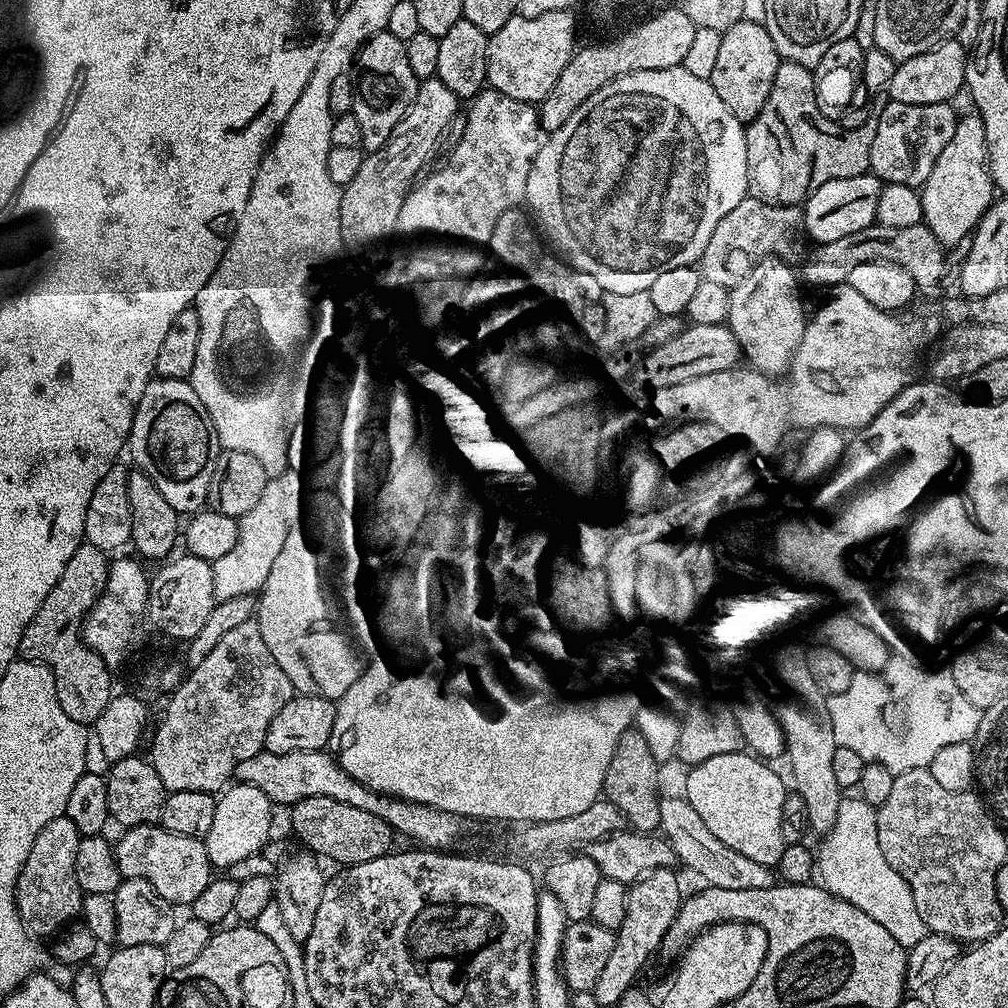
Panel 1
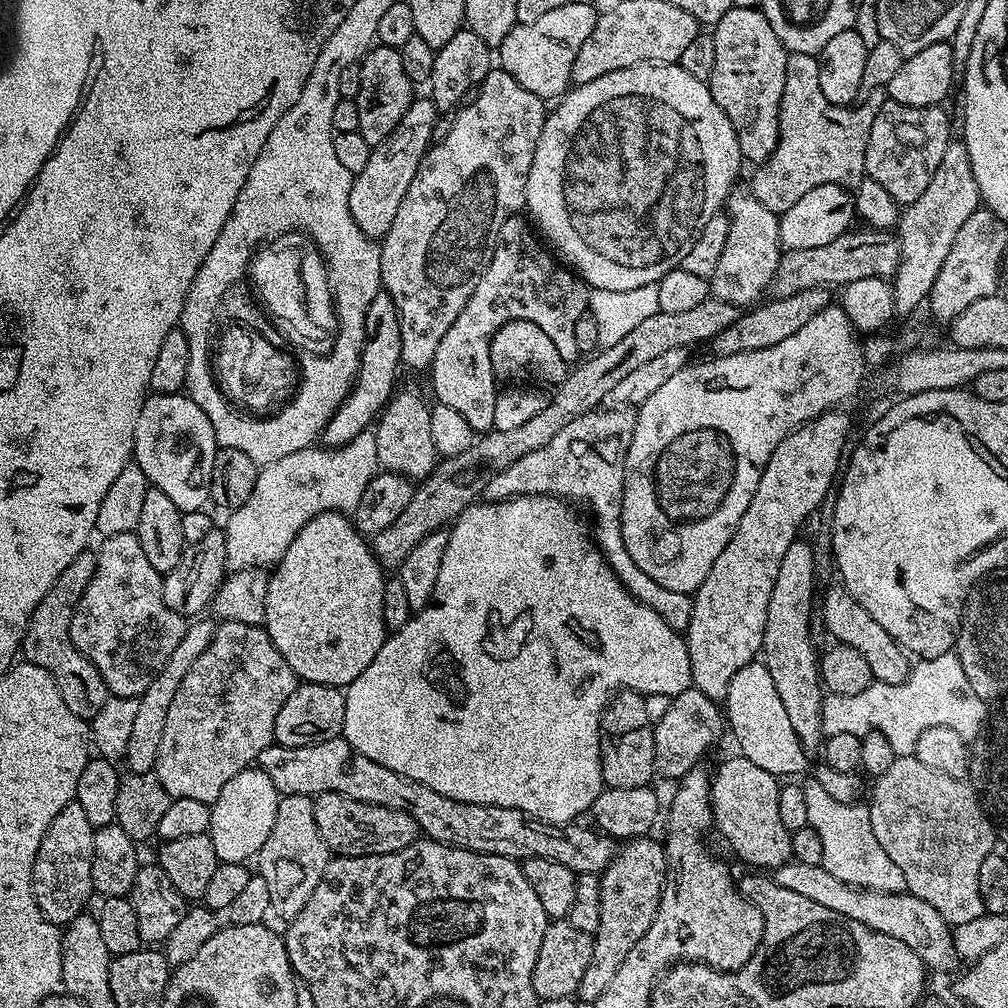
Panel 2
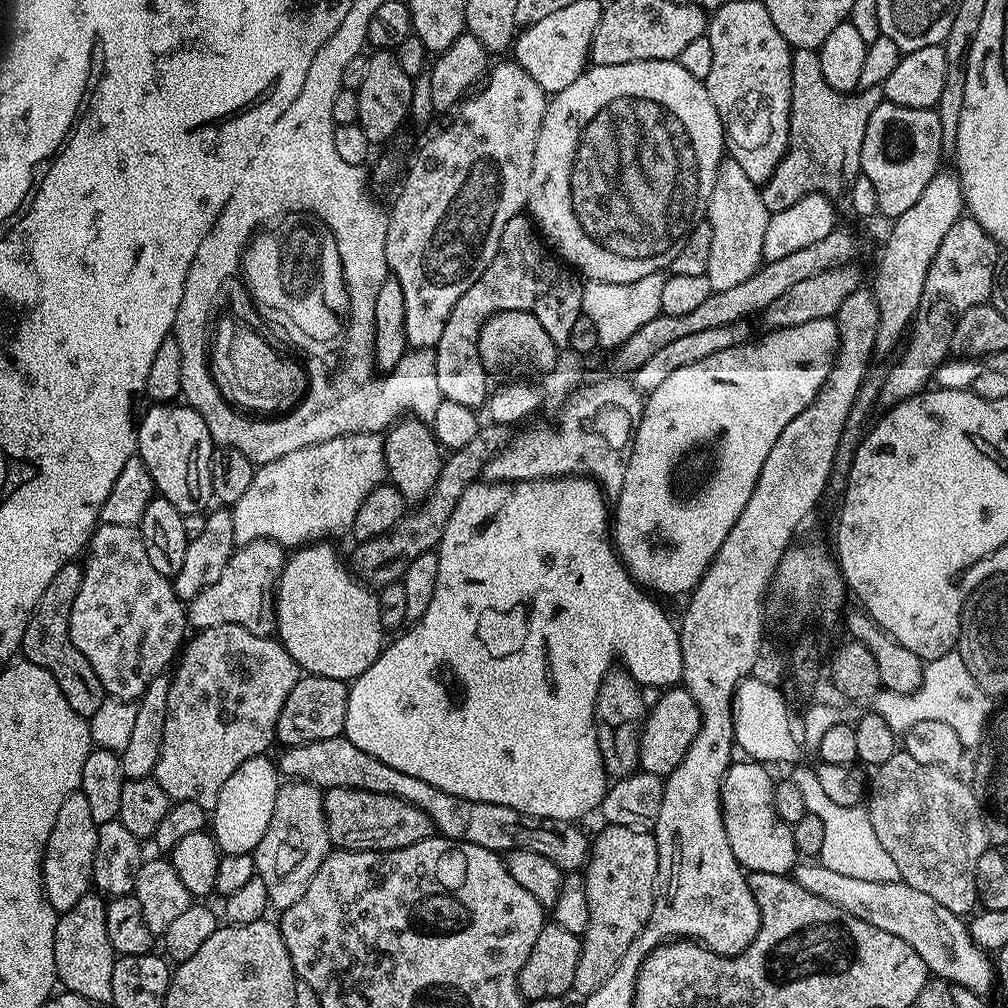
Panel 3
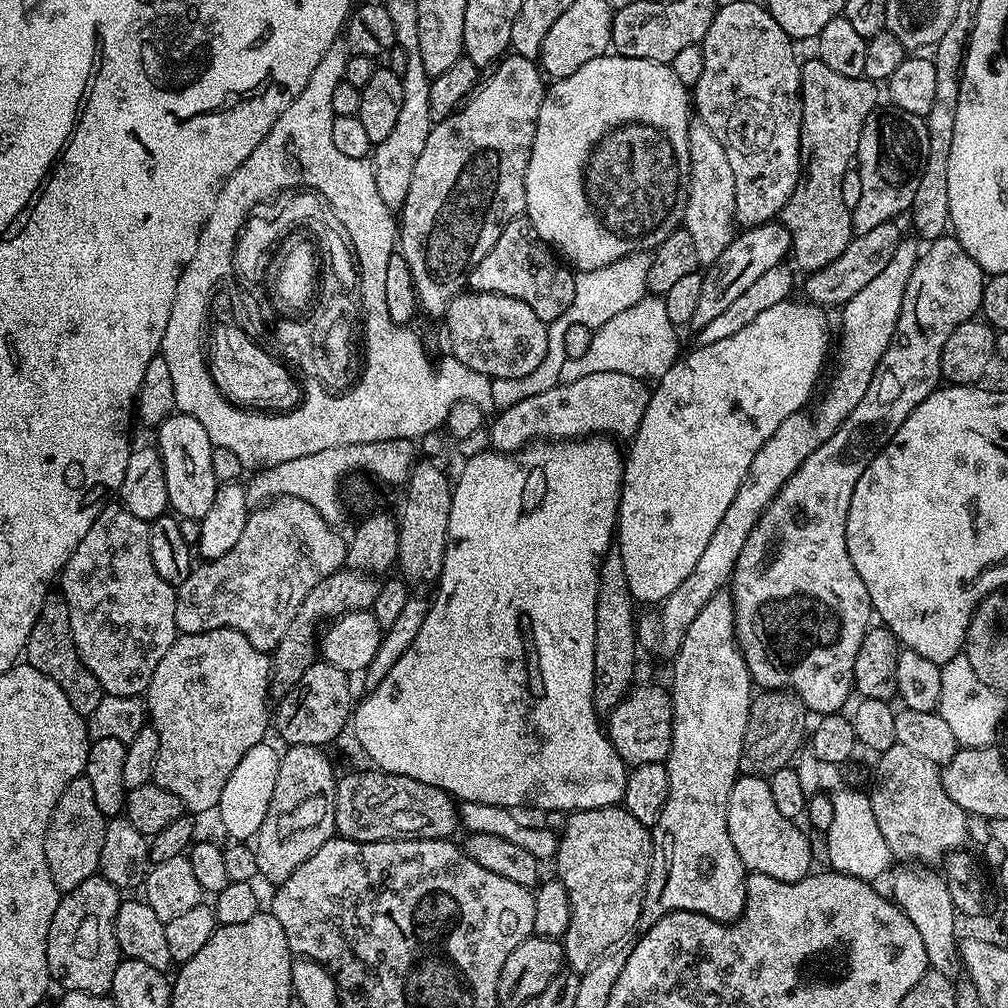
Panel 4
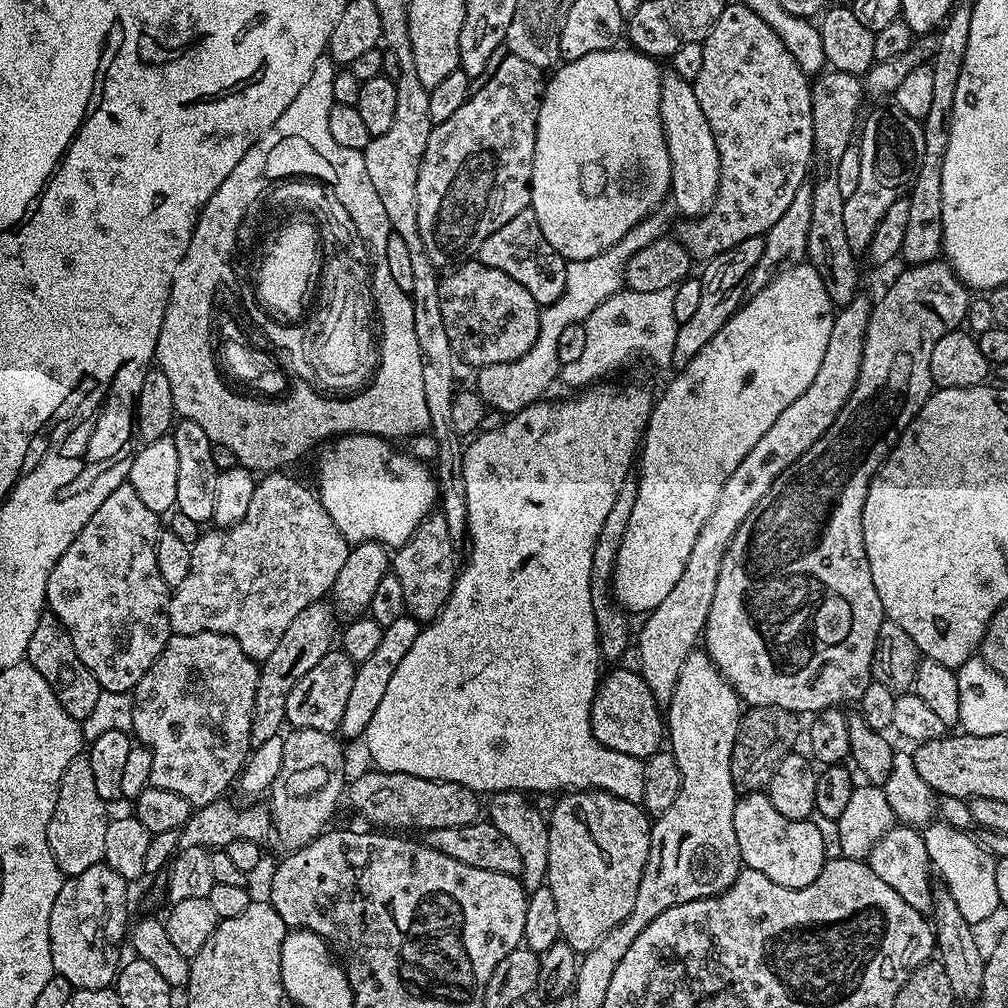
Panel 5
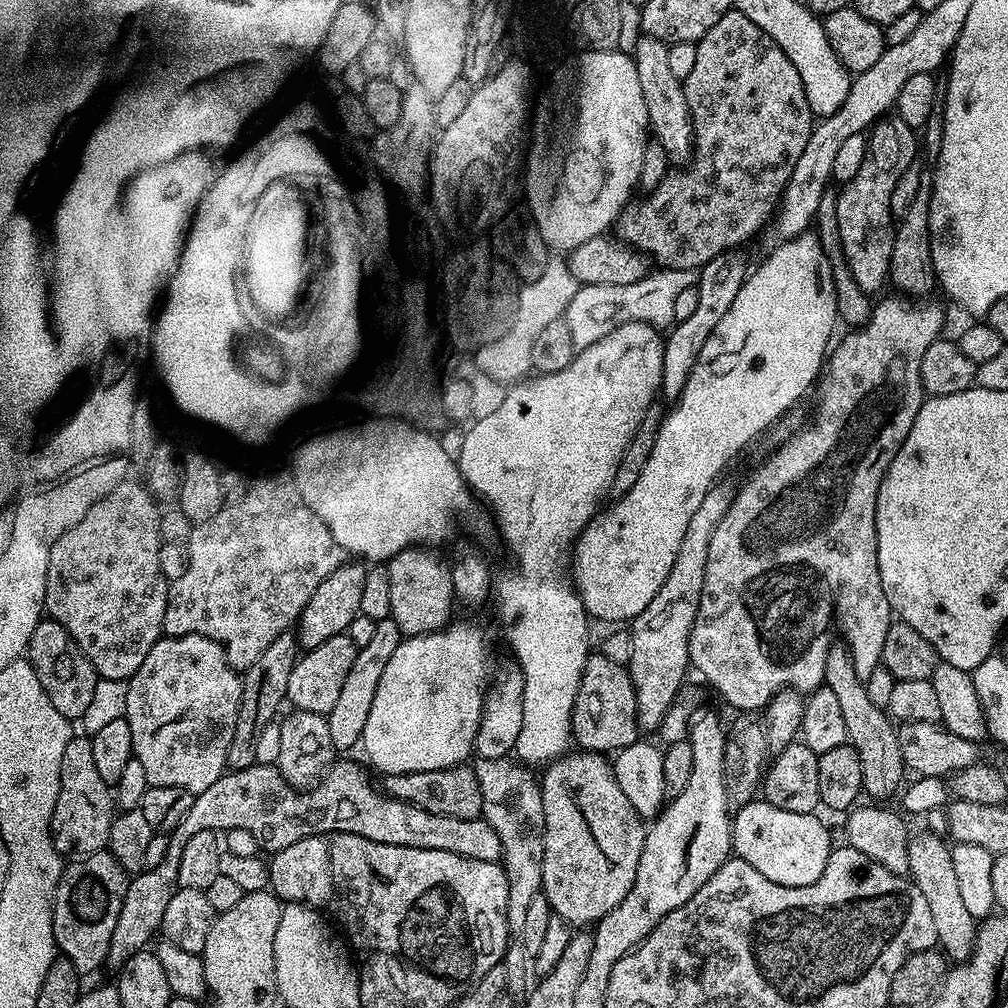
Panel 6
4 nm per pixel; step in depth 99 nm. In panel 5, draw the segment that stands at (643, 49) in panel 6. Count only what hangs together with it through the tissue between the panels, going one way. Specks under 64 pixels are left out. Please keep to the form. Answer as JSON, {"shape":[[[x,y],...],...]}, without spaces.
{"shape":[[[671,70],[665,71],[660,78],[660,117],[666,146],[672,163],[672,186],[670,200],[676,203],[681,217],[695,218],[709,212],[716,200],[720,181],[720,159],[710,122],[702,114],[693,81],[678,78]]]}

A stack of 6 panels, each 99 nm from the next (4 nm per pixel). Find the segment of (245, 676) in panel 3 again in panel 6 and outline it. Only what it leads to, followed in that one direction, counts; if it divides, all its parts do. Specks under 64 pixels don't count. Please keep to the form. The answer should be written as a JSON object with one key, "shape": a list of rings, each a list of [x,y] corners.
{"shape":[[[164,636],[126,683],[125,717],[130,726],[132,754],[142,762],[148,785],[178,786],[195,794],[206,790],[206,786],[214,786],[218,778],[226,775],[230,744],[242,706],[243,682],[241,673],[229,666],[220,644],[205,636]]]}

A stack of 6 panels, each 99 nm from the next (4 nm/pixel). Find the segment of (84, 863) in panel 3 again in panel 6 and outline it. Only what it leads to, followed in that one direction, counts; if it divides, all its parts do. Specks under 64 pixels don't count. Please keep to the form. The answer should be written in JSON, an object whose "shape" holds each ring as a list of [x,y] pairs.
{"shape":[[[84,734],[73,735],[62,753],[58,802],[52,811],[52,841],[61,857],[79,858],[101,851],[110,838],[113,815],[114,792],[98,775],[91,739]]]}

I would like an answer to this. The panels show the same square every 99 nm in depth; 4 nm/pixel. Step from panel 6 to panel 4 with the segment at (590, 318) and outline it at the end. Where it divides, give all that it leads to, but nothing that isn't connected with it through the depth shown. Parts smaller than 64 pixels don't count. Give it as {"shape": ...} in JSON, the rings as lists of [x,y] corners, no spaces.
{"shape":[[[656,294],[645,295],[630,310],[622,310],[618,318],[610,318],[592,334],[592,341],[582,358],[567,358],[560,368],[559,379],[569,381],[586,374],[615,373],[632,375],[634,378],[647,381],[648,376],[659,378],[666,374],[669,364],[677,359],[676,352],[677,325],[670,322],[666,314],[663,299]]]}

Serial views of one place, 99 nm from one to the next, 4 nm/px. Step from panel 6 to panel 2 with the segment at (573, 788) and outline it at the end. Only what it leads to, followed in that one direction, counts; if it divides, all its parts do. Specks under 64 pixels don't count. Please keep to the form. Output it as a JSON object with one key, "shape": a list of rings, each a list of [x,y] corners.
{"shape":[[[637,838],[604,869],[600,876],[600,898],[604,905],[604,913],[600,916],[600,925],[594,934],[594,954],[586,975],[582,978],[578,996],[585,1005],[591,1006],[595,1000],[602,998],[606,986],[614,982],[614,974],[622,962],[626,962],[626,954],[638,946],[638,942],[650,930],[660,905],[660,895],[664,893],[666,881],[670,876],[670,860],[664,857],[664,848],[653,838]]]}

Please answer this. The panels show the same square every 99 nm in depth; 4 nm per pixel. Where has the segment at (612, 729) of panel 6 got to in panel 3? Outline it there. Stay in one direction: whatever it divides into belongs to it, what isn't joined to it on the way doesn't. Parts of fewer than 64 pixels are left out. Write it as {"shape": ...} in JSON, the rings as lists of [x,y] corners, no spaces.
{"shape":[[[683,686],[669,687],[657,696],[656,705],[647,709],[638,732],[638,764],[643,771],[666,778],[684,761],[686,750],[700,729],[700,710]]]}

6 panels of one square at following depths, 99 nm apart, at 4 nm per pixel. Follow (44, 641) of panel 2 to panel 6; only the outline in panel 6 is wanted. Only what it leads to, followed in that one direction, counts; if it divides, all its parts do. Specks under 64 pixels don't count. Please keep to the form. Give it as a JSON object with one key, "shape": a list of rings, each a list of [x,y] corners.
{"shape":[[[41,619],[34,634],[30,634],[26,659],[32,665],[34,674],[38,674],[38,682],[42,682],[46,698],[54,702],[54,710],[58,710],[58,714],[62,714],[68,720],[79,721],[93,701],[98,677],[91,662],[74,642],[74,638],[70,638],[70,634],[66,634],[64,627],[56,620]]]}

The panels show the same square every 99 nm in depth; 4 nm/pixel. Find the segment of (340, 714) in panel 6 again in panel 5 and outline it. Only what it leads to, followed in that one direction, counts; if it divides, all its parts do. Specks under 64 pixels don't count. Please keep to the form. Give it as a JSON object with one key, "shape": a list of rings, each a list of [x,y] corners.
{"shape":[[[406,614],[402,618],[398,618],[398,622],[383,628],[382,642],[378,642],[374,654],[370,654],[370,658],[357,663],[354,686],[350,689],[346,710],[342,713],[342,722],[338,729],[339,735],[345,741],[347,741],[346,739],[356,740],[359,736],[361,739],[367,733],[370,718],[374,718],[382,698],[386,698],[386,685],[394,678],[394,670],[400,665],[402,658],[406,654],[410,654],[410,646],[414,646],[414,638],[418,638],[421,627],[421,621],[410,615]]]}

